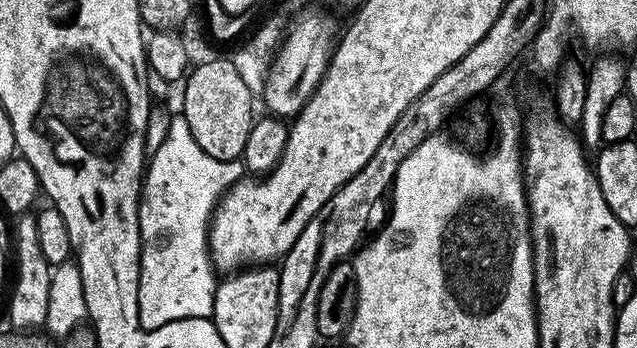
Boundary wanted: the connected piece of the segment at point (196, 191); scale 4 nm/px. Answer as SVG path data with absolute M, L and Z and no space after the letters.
M182 112L171 115L168 134L165 141L151 153L152 161L147 161L146 171L142 176L142 195L140 197L140 285L138 286L138 318L140 319L140 327L145 332L155 332L157 330L167 329L167 324L172 324L175 320L189 320L195 322L197 320L209 319L212 315L212 307L214 306L214 294L218 283L218 272L212 262L212 254L208 250L208 230L212 223L212 213L216 210L216 205L220 203L225 192L232 185L237 184L245 175L246 169L240 160L219 160L218 158L210 158L210 154L206 154L206 150L202 150L202 146L198 146L198 142L194 138L194 134L190 130L189 123Z

